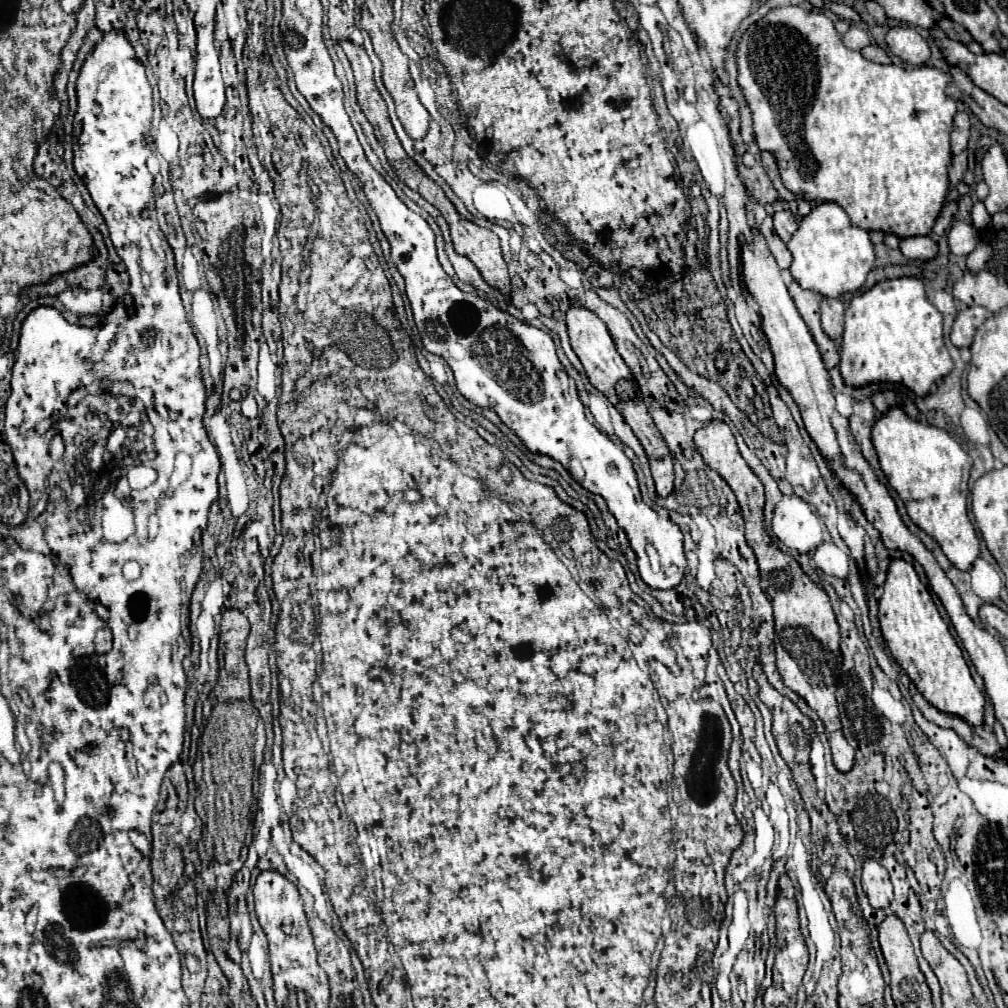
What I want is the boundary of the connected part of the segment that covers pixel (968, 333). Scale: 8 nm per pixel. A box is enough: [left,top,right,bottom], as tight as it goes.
[951,306,989,348]

